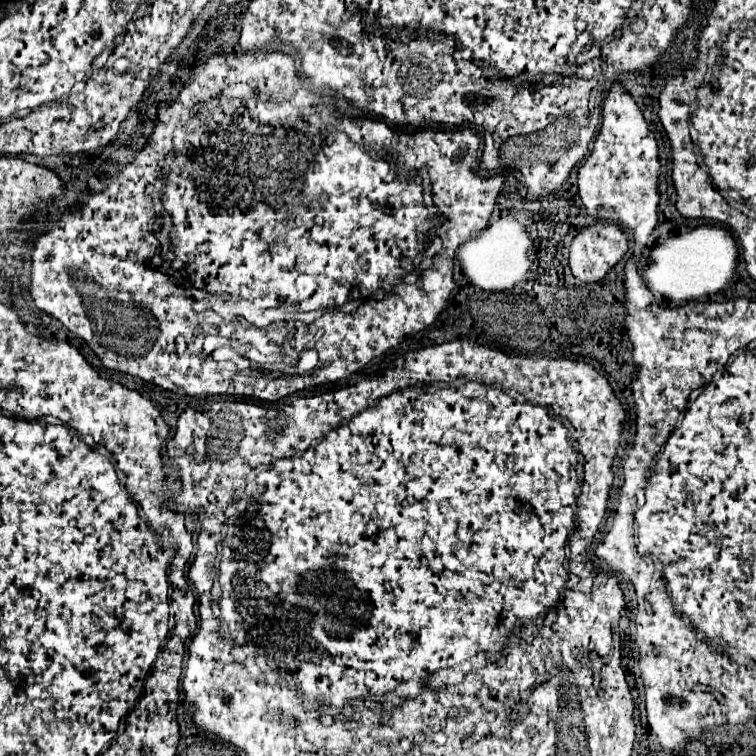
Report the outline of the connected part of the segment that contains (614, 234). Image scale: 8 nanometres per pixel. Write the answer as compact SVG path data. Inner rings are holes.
M596 222L596 224L584 226L574 236L574 240L570 244L570 270L578 280L582 280L586 284L600 282L610 272L610 268L614 268L624 258L626 252L628 252L628 236L626 236L626 232L616 224Z

